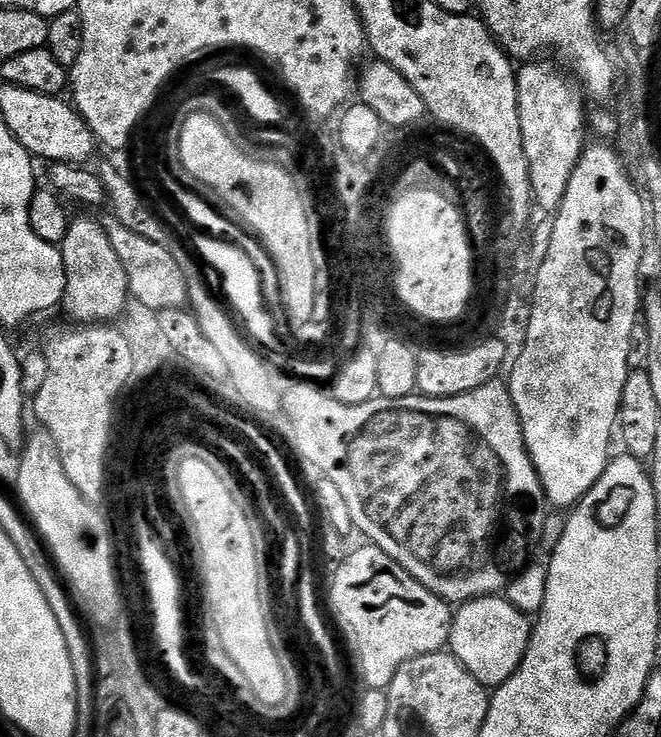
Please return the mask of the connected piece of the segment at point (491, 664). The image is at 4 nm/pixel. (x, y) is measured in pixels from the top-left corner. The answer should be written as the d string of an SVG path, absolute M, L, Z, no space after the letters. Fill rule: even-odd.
M503 595L468 600L455 609L448 639L453 656L489 690L501 688L522 662L532 637L533 621Z

